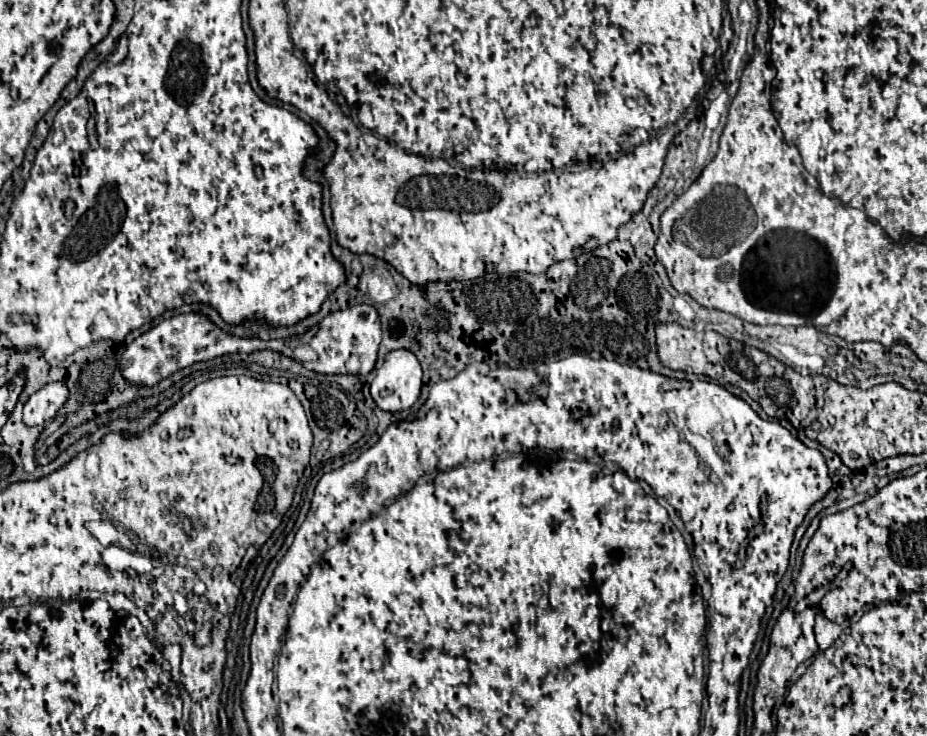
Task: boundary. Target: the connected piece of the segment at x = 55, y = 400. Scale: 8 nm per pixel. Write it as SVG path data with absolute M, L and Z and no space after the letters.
M49 383L37 393L29 397L29 401L23 407L23 423L27 427L43 425L45 421L51 421L65 403L65 397L69 397L69 391L61 383Z

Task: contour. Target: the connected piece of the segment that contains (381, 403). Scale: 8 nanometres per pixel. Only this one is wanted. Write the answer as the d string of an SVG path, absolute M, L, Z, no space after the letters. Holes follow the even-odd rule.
M407 349L391 351L371 383L371 397L383 411L409 409L421 391L421 365ZM389 389L389 395L381 391Z

